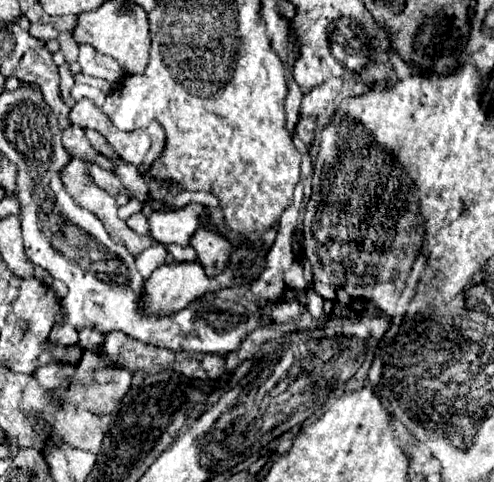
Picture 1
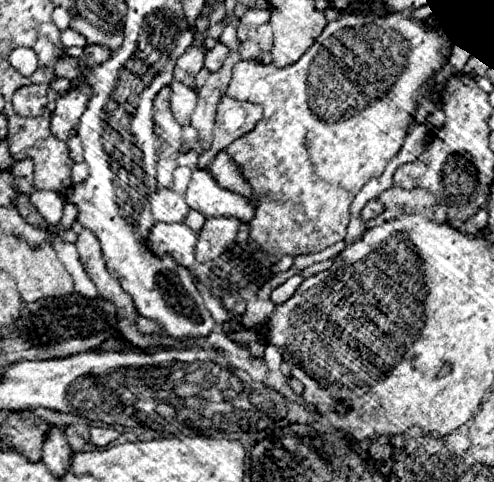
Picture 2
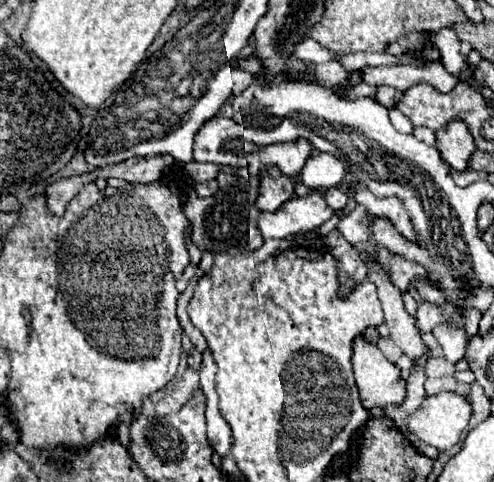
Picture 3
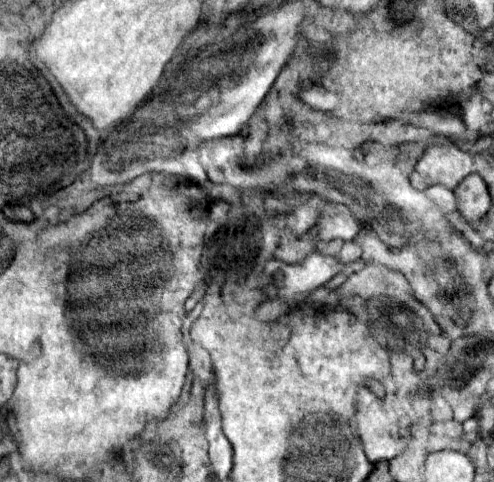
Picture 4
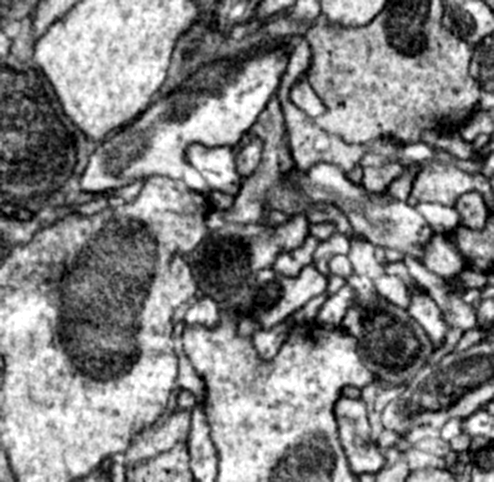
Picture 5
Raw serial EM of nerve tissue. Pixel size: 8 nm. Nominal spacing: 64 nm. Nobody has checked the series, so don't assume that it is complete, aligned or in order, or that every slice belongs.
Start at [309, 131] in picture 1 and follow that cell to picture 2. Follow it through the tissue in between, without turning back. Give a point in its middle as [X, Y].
[373, 208]

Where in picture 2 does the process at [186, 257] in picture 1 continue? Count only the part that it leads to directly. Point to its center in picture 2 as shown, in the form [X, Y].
[195, 220]

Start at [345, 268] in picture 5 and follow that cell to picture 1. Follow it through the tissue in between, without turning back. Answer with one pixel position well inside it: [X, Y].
[137, 222]

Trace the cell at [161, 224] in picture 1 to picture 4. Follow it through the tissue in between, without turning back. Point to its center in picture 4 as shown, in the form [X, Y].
[283, 280]

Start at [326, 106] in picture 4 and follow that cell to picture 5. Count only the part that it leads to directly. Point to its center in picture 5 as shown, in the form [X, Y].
[301, 94]

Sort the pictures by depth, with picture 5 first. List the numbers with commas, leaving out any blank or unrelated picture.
5, 4, 3, 2, 1

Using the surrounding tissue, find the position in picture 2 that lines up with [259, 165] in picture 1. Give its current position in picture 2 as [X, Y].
[307, 212]

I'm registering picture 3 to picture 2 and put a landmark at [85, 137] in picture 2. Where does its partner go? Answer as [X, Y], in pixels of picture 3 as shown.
[430, 147]

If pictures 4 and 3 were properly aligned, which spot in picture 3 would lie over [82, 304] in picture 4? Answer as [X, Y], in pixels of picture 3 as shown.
[73, 292]

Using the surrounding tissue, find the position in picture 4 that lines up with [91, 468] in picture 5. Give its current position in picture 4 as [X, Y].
[105, 467]

